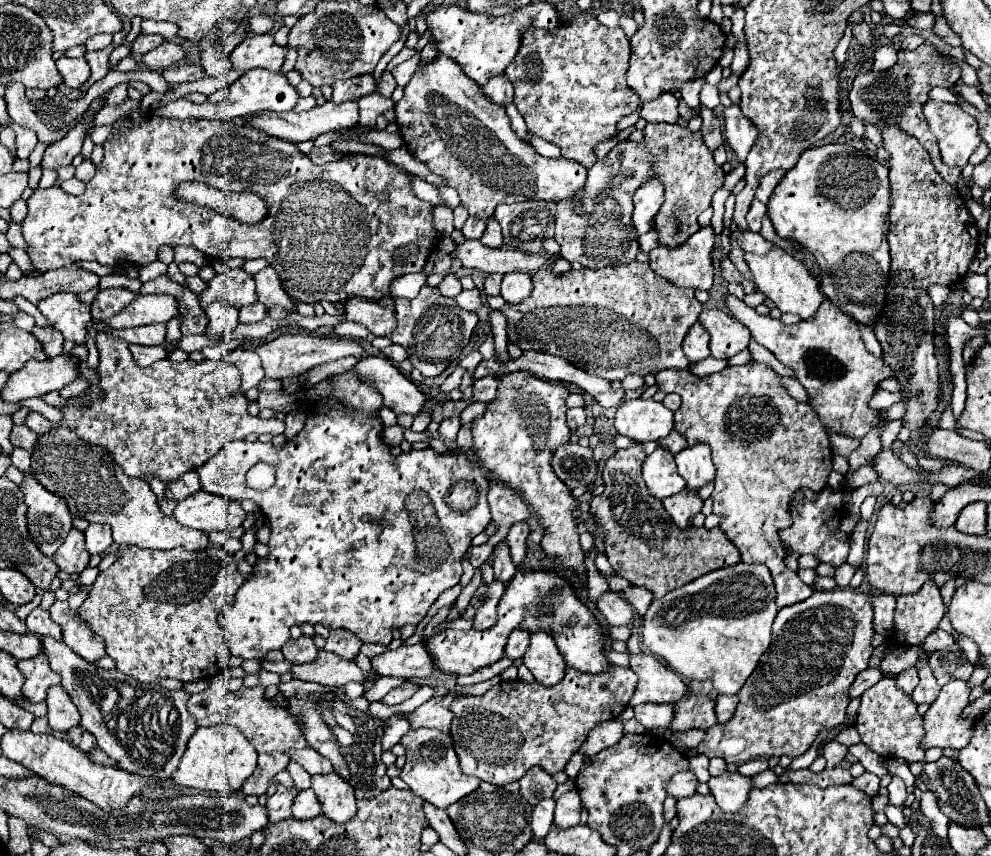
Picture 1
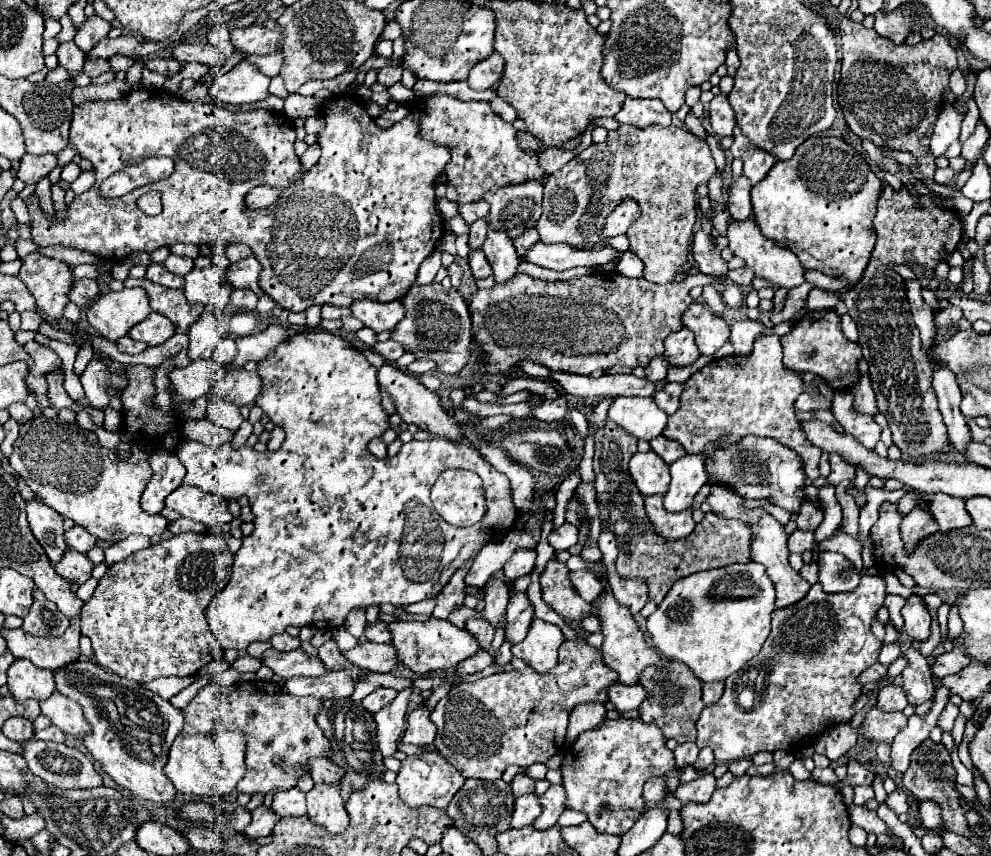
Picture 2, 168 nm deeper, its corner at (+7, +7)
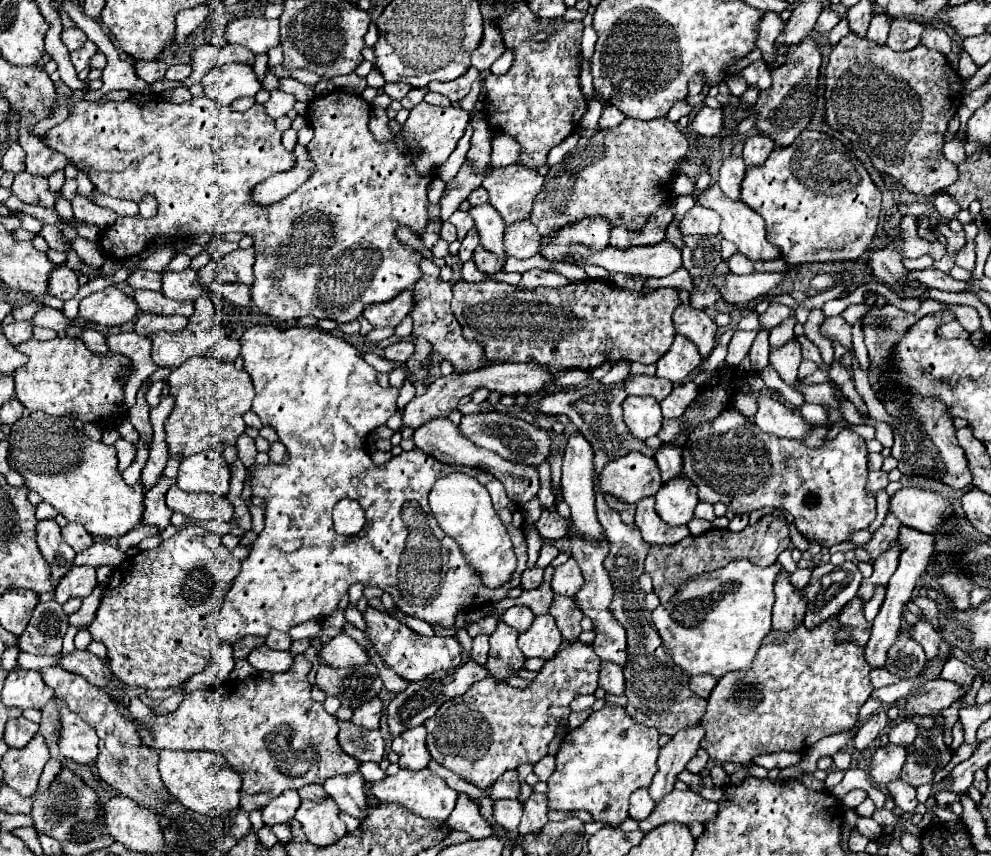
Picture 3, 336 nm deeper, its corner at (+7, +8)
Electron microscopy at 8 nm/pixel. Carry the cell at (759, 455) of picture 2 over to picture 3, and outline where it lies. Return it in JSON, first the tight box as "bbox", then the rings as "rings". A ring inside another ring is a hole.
{"bbox":[682,408,876,546],"rings":[[[726,408],[726,412],[722,412],[720,418],[716,418],[712,424],[700,424],[700,428],[692,430],[688,442],[684,444],[682,474],[698,486],[698,496],[704,502],[724,502],[736,514],[750,514],[758,508],[784,506],[784,510],[792,514],[796,528],[808,540],[816,540],[822,546],[834,546],[838,542],[846,542],[854,530],[868,528],[876,516],[876,500],[866,490],[866,458],[866,440],[850,428],[844,428],[832,442],[826,440],[820,448],[806,448],[800,440],[768,436],[766,432],[756,430],[752,418],[746,418],[736,408]]]}

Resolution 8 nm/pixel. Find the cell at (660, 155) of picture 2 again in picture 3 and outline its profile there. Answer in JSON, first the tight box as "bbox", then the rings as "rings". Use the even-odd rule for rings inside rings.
{"bbox":[530,118,690,236],"rings":[[[626,118],[616,128],[598,130],[592,138],[580,138],[578,146],[564,156],[564,160],[550,168],[544,178],[544,186],[536,196],[530,222],[538,228],[540,236],[550,236],[568,224],[576,224],[590,216],[604,216],[614,226],[624,226],[632,232],[640,232],[648,218],[662,208],[672,194],[672,180],[678,174],[678,160],[686,158],[690,152],[688,138],[678,130],[678,126],[666,118],[636,120]]]}

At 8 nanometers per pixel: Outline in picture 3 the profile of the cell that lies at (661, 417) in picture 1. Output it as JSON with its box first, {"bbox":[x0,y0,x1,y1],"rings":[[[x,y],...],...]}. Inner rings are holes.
{"bbox":[622,396,664,440],"rings":[[[628,396],[622,402],[622,412],[626,426],[638,440],[656,436],[662,428],[664,418],[660,412],[660,404],[650,396]]]}

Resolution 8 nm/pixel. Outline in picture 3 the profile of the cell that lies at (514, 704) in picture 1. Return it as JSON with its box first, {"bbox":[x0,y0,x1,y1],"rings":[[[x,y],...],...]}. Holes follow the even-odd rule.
{"bbox":[424,640,602,788],"rings":[[[576,640],[576,642],[564,644],[554,658],[544,662],[542,670],[536,674],[536,678],[526,688],[514,688],[506,682],[486,676],[484,680],[472,684],[466,694],[444,702],[440,710],[436,712],[436,716],[432,716],[432,720],[424,724],[428,730],[426,746],[428,746],[430,756],[438,764],[442,764],[444,768],[450,768],[452,772],[456,772],[466,782],[478,788],[492,786],[506,770],[514,770],[520,764],[536,764],[540,758],[548,754],[548,744],[554,740],[558,728],[568,722],[570,702],[580,694],[596,692],[600,664],[602,662],[594,654],[592,646]]]}

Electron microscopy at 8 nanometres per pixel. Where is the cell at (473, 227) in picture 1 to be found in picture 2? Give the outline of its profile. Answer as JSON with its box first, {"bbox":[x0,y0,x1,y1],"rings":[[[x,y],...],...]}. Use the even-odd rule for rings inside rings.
{"bbox":[460,199,488,225],"rings":[[[480,199],[480,201],[460,205],[460,215],[464,217],[464,221],[468,221],[468,225],[472,225],[476,219],[484,219],[488,215],[488,203]]]}

